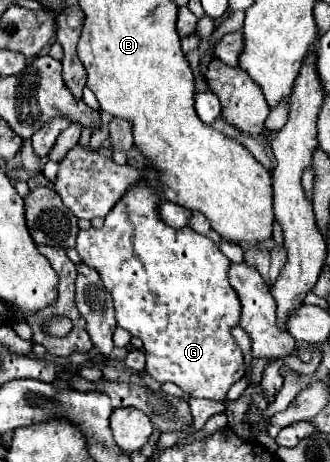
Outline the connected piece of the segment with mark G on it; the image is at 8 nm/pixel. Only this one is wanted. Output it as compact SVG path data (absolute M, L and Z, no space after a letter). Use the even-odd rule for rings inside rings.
M146 176L110 210L102 228L79 231L75 249L82 262L100 274L102 284L112 294L118 326L144 342L146 372L158 384L172 382L180 386L190 398L224 400L230 386L246 374L242 350L230 332L240 320L240 298L226 278L226 256L210 238L190 228L174 230L160 220L158 190L158 182Z

